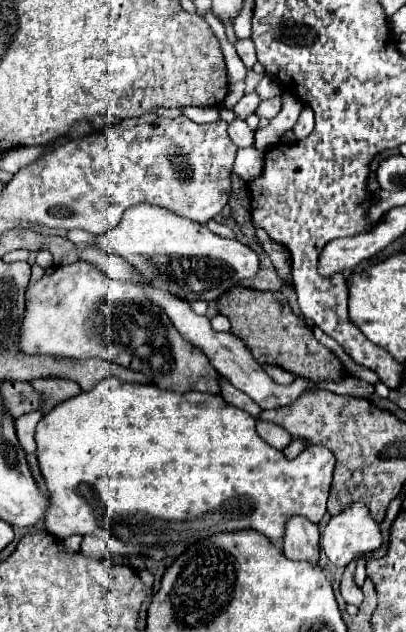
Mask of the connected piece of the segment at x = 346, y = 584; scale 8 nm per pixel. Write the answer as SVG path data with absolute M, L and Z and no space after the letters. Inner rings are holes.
M355 562L353 566L347 566L345 568L345 574L343 574L343 580L341 580L341 596L347 604L355 604L355 606L361 606L363 602L363 592L361 588L353 582L353 572L355 572Z

